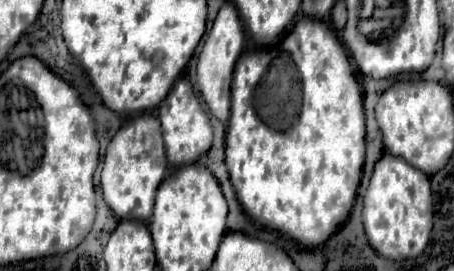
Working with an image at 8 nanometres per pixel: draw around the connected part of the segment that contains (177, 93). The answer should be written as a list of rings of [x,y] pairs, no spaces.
[[[179,78],[167,98],[159,106],[159,120],[163,130],[163,142],[167,150],[167,160],[173,166],[183,166],[195,162],[203,152],[211,148],[213,142],[213,128],[209,122],[209,116],[201,108],[201,102],[187,78]]]

